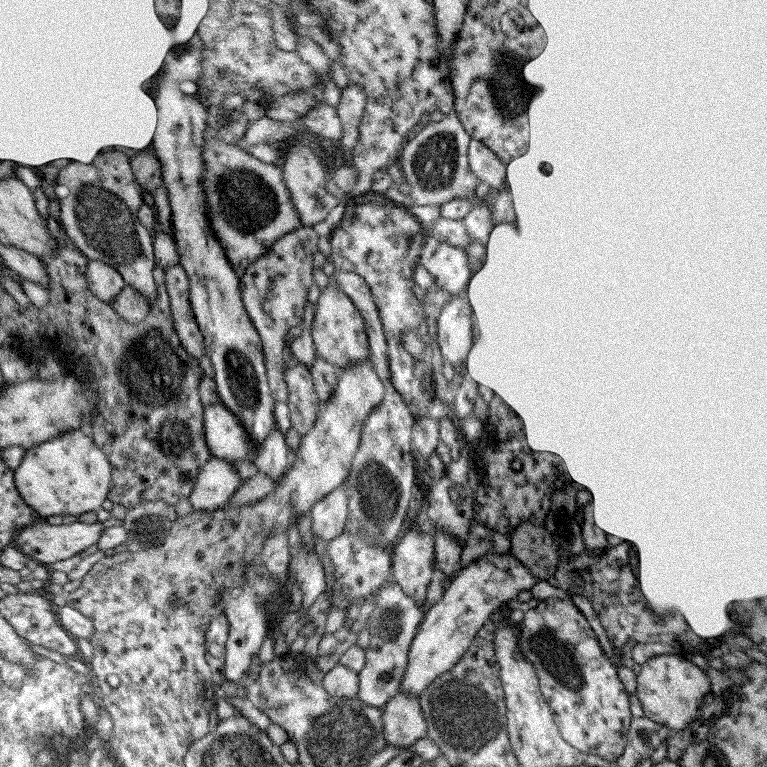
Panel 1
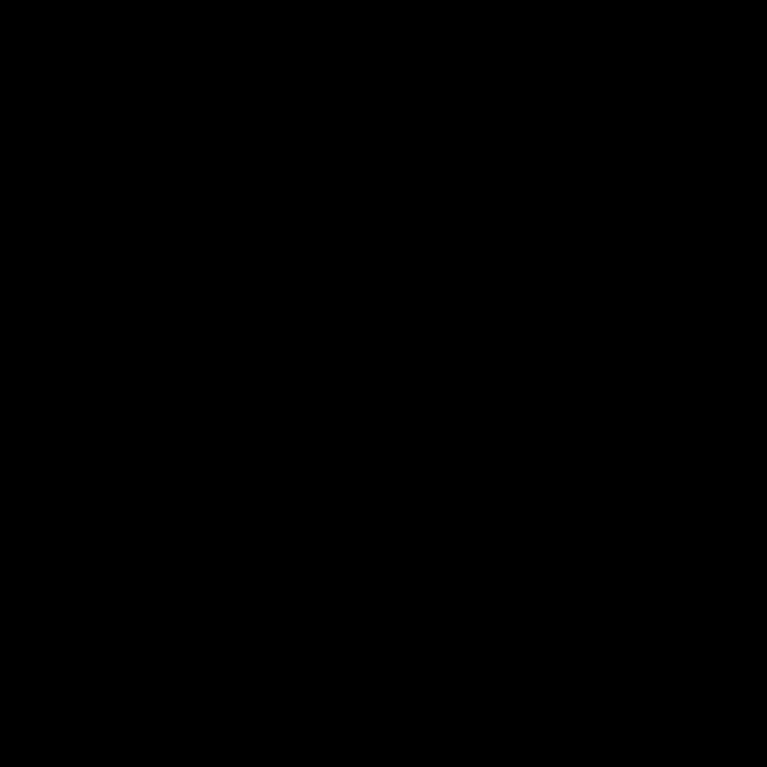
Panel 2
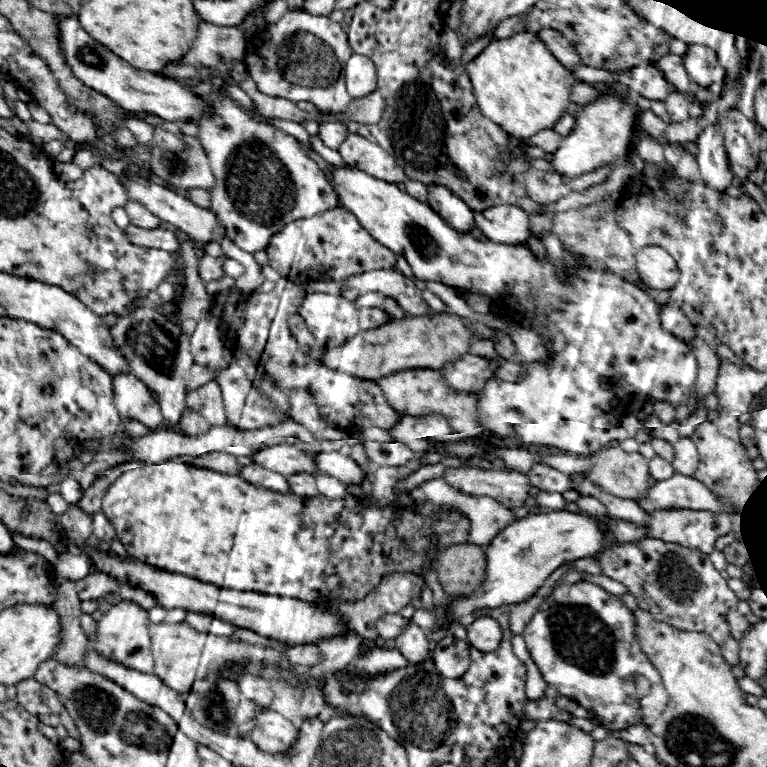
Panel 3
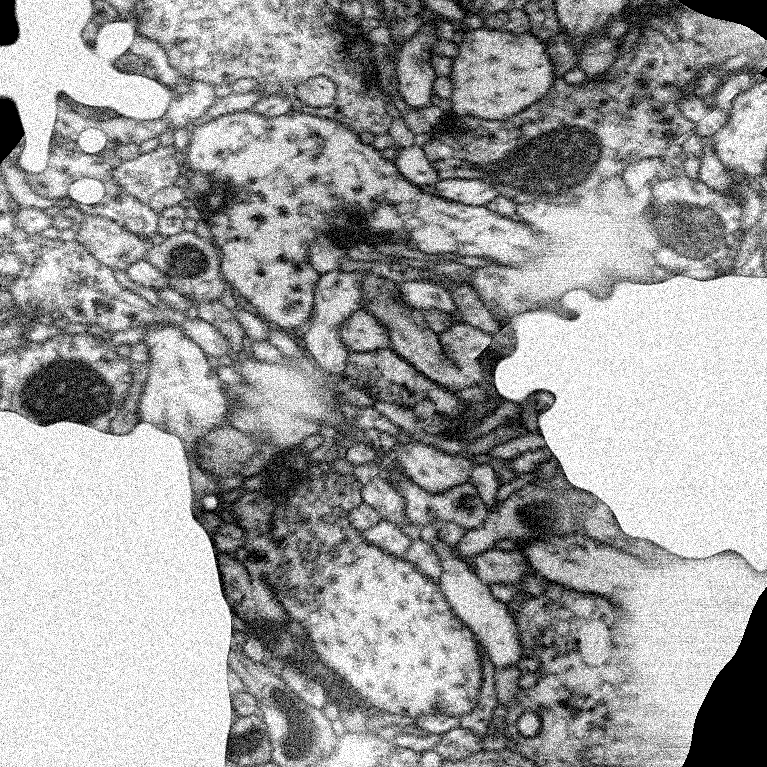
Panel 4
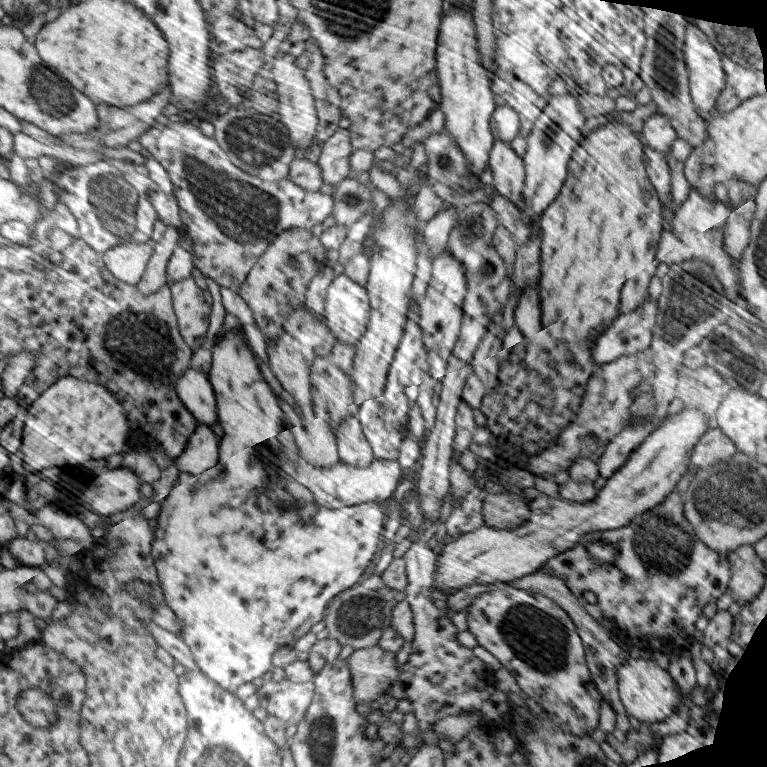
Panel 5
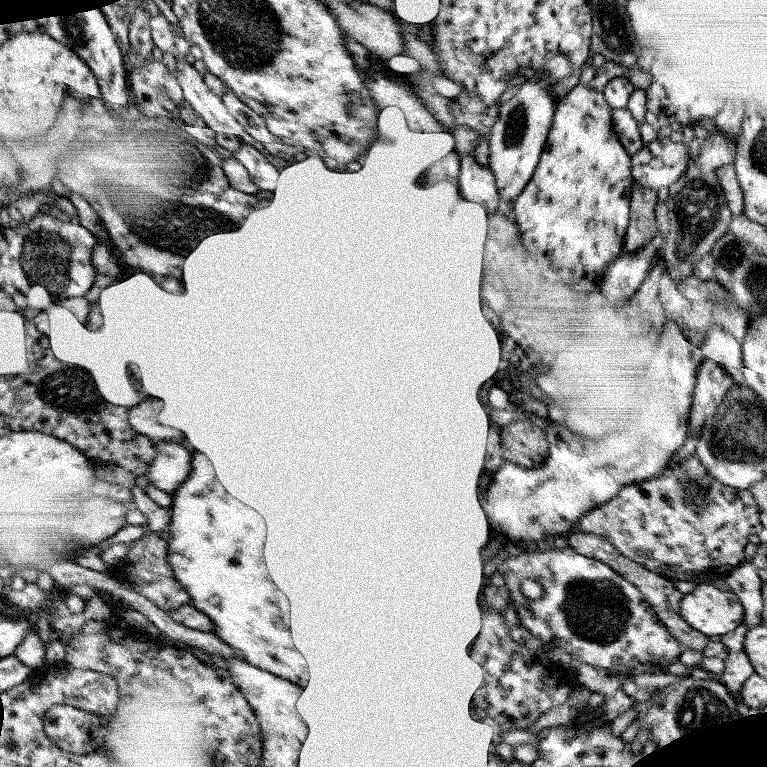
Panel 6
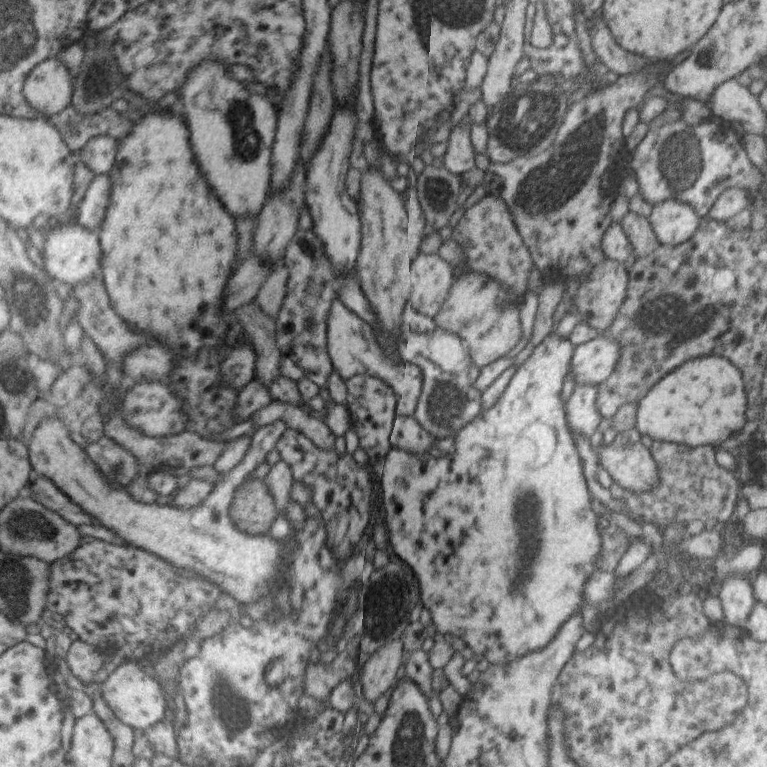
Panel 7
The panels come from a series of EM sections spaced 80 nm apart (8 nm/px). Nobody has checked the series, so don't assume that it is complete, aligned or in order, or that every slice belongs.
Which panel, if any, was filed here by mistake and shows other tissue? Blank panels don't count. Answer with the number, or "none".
none

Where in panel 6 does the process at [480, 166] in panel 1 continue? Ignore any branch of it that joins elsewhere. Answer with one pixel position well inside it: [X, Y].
[476, 184]

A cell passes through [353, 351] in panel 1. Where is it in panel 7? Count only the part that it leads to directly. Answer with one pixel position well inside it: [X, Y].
[429, 279]

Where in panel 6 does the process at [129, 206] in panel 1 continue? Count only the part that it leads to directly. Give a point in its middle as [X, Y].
[48, 263]

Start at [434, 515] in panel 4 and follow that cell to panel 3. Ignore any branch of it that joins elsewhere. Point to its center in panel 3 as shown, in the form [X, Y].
[209, 401]

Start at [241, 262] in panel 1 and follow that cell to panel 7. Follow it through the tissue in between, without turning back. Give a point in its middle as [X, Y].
[562, 198]

